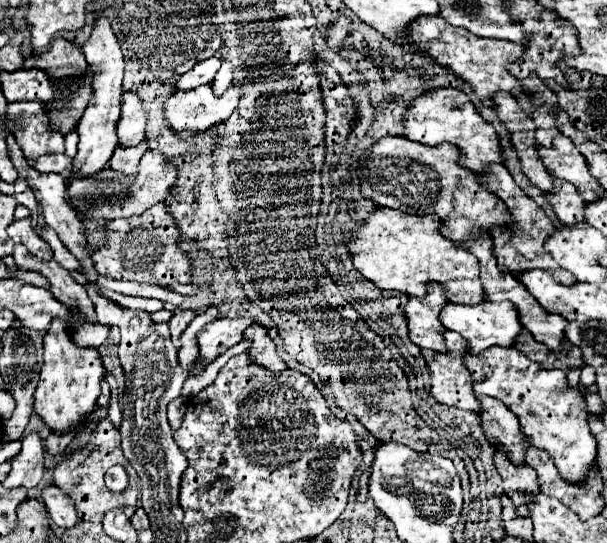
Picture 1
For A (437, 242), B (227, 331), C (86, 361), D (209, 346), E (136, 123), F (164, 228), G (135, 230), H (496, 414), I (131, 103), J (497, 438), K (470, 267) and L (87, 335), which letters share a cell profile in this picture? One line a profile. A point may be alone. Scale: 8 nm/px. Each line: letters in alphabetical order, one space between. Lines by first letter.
A K
B D
C
E I
F G
H J
L

